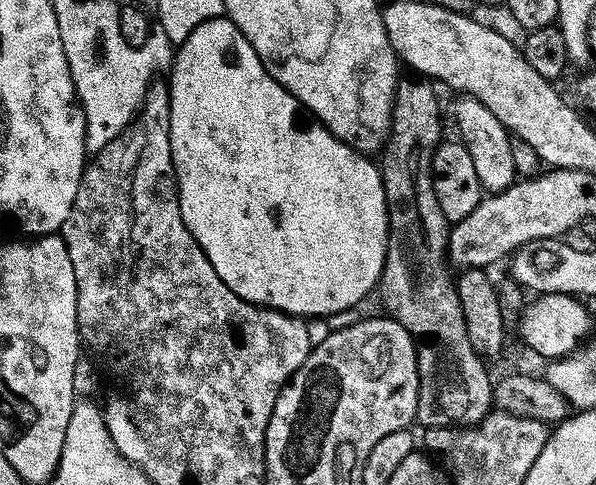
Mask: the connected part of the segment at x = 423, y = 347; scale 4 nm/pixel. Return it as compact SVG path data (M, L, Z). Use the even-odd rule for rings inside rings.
M407 80L400 81L399 90L395 93L395 112L391 116L391 132L387 135L386 143L381 151L381 157L383 157L383 162L381 161L381 173L383 175L383 183L385 184L385 196L387 197L387 209L391 212L391 235L389 236L389 244L387 245L387 263L385 264L385 268L383 269L383 279L379 281L379 285L377 287L378 297L383 297L383 302L385 305L389 306L390 317L394 318L395 321L399 322L405 329L411 333L412 338L415 339L416 343L419 345L419 416L417 419L418 425L423 425L423 428L430 428L432 430L449 430L452 428L474 428L480 426L485 419L487 419L488 414L492 413L493 410L493 378L490 378L487 375L487 366L488 363L484 361L483 358L479 356L479 354L474 350L473 344L470 343L469 340L469 332L466 331L466 320L465 314L462 312L461 300L459 299L458 292L456 290L456 283L451 280L450 276L443 271L443 266L445 267L445 259L448 257L448 242L450 240L452 227L446 220L445 213L441 210L441 205L438 204L437 200L437 192L434 191L434 180L435 177L432 174L432 170L434 168L434 156L436 152L438 152L441 143L444 141L445 136L443 136L443 110L439 107L439 94L434 90L436 87L432 85L430 81L427 80L415 80L419 82L407 82Z

